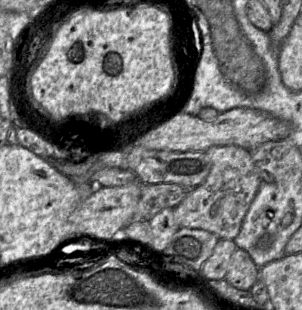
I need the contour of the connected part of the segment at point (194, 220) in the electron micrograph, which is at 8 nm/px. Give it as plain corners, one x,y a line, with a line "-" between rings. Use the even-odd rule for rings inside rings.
223,145
210,147
205,152
211,160
209,175
174,208
175,219
180,227
202,229
217,235
219,239
234,240
262,180
248,149

